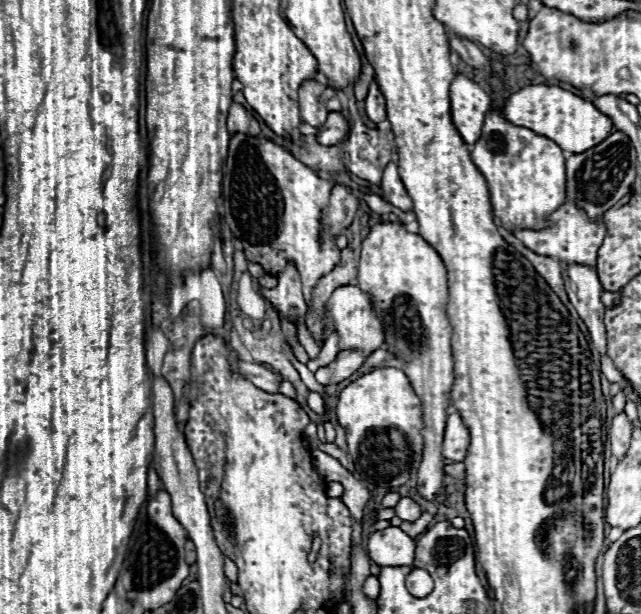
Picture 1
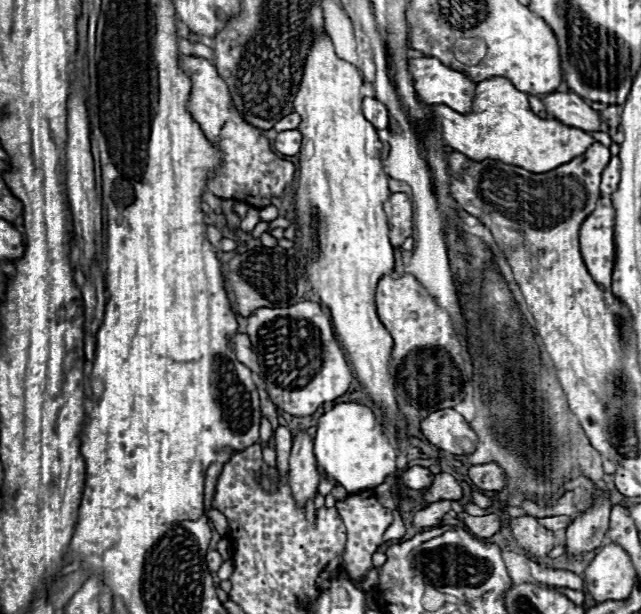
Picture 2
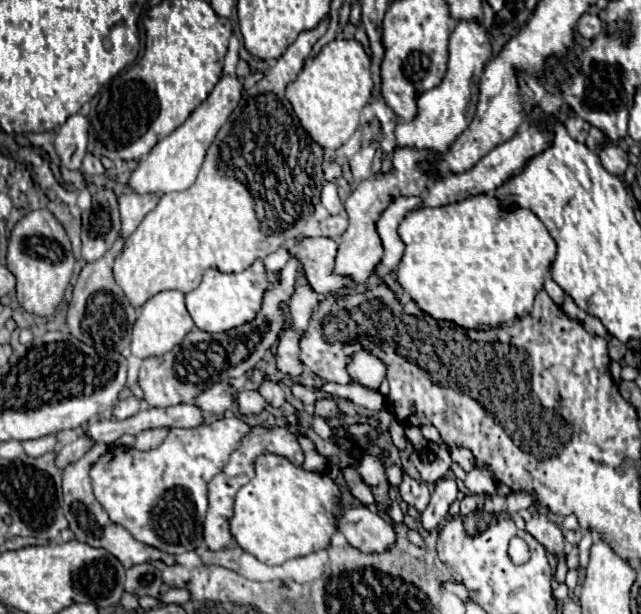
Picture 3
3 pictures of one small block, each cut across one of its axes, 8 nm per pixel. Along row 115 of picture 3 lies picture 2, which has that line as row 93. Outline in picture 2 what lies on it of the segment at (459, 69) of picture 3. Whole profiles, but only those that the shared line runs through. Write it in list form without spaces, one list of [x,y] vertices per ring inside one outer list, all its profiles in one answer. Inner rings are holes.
[[[412,58],[408,70],[422,102],[444,104],[460,114],[470,112],[476,84],[462,72],[444,66],[438,58]]]

